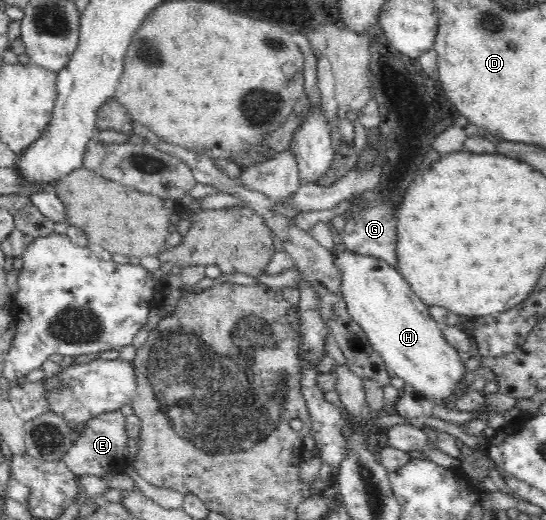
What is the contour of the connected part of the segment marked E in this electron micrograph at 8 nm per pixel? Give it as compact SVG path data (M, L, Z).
M120 410L98 414L90 420L86 420L86 426L84 426L84 430L81 430L80 437L64 454L62 460L79 477L84 475L102 476L108 470L120 469L126 463L124 450L127 447L128 439L126 417Z

